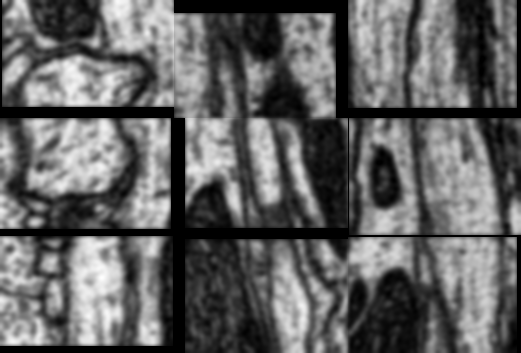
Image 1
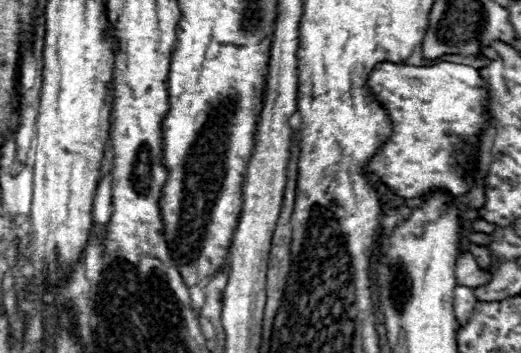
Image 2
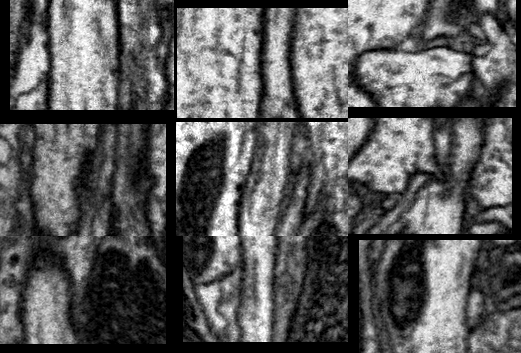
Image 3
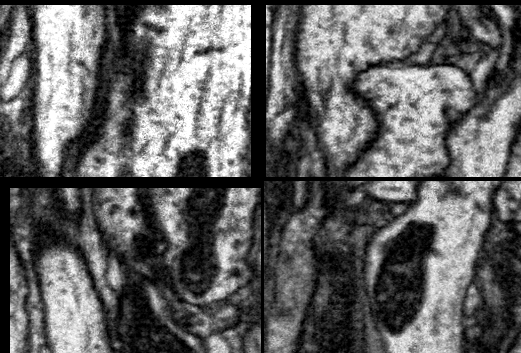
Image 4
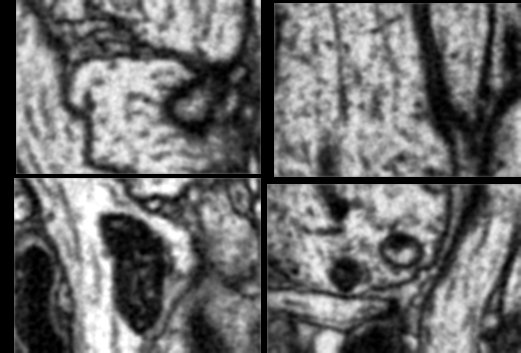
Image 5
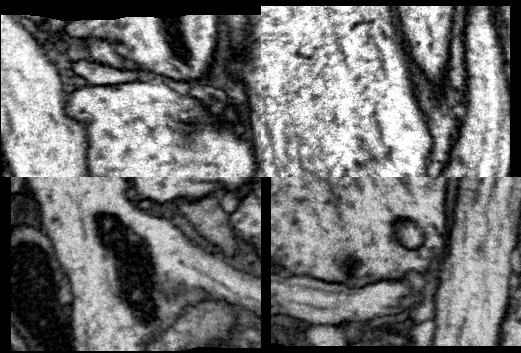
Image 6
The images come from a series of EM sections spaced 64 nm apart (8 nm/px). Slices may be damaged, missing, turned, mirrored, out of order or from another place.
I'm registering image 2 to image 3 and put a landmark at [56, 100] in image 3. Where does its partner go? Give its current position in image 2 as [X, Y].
[48, 107]

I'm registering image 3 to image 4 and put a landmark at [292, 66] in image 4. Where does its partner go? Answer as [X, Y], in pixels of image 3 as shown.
[285, 69]

